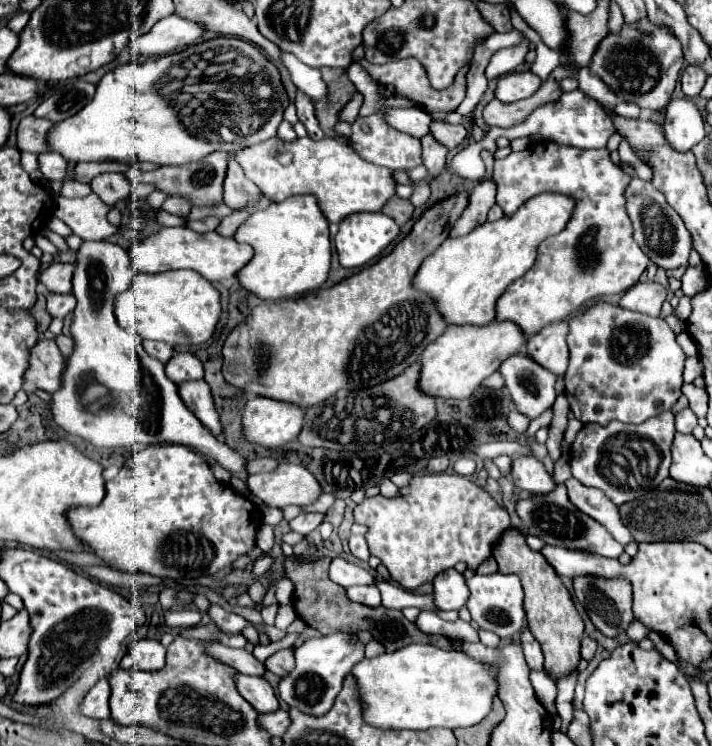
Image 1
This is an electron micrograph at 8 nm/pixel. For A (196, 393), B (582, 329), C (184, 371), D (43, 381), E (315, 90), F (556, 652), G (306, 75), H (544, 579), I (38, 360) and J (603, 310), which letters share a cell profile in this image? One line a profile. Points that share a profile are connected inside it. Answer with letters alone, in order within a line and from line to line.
A
B J
C
D I
E G
F H

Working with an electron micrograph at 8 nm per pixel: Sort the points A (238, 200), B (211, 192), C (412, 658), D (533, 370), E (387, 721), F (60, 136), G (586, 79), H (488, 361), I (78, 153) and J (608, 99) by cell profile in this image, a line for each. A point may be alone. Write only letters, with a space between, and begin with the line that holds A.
A
B
C E
D
F I
G J
H

